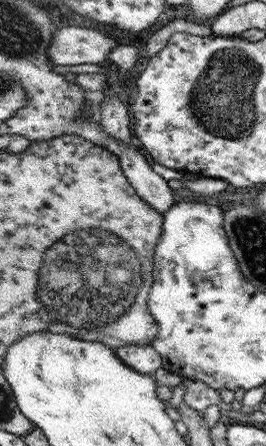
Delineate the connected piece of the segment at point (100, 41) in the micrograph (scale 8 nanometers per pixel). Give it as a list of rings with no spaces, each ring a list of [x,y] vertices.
[[[66,26],[57,31],[48,54],[59,66],[99,64],[119,45],[119,40],[98,29]]]

